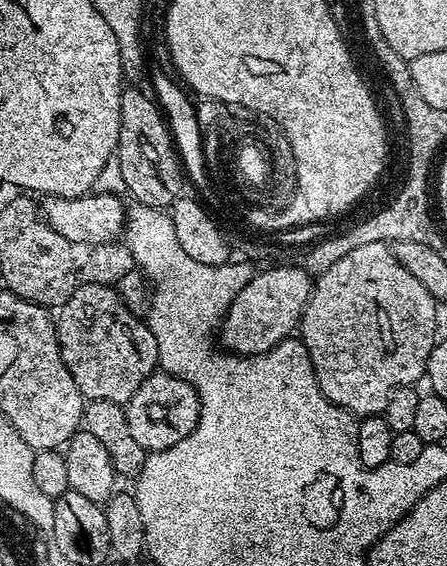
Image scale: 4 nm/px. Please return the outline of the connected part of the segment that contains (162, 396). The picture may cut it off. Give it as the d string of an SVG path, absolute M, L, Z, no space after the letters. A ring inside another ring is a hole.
M156 373L141 381L141 389L133 393L133 397L125 405L125 410L131 436L141 444L141 449L148 453L164 451L195 431L199 420L199 398L193 385L189 385L184 379Z

